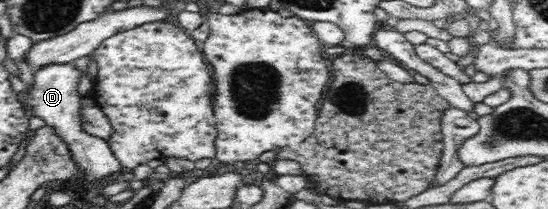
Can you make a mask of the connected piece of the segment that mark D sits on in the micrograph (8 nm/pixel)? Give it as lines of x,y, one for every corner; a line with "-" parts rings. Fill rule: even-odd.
73,62
50,63
40,67
34,73
33,84
29,90
28,99
23,106
29,115
41,118
47,126
56,130
56,134
64,139
64,143
73,155
74,163
78,165
80,171
84,171
84,176
78,176
78,186
86,182
96,182
104,176
122,172
120,162
115,158
110,145
105,140
90,136
83,130
81,120
82,97
78,93
80,70
74,67

